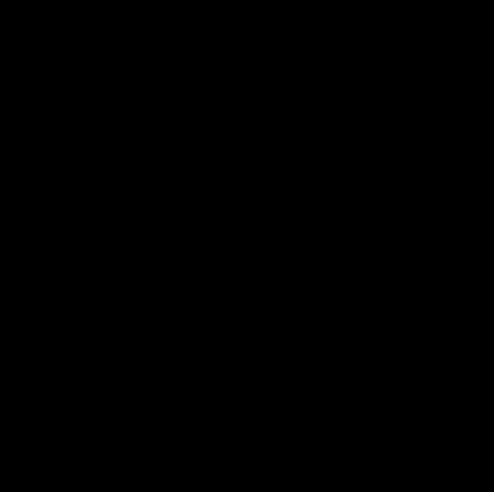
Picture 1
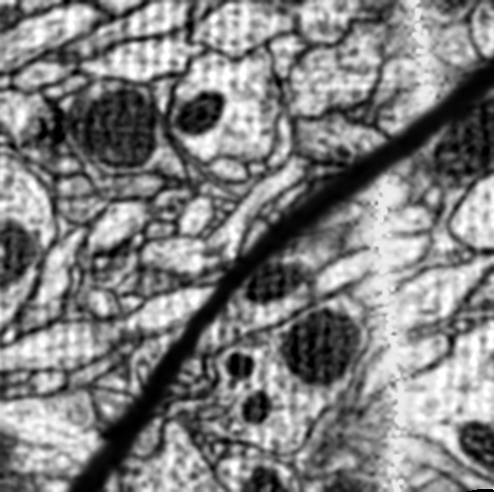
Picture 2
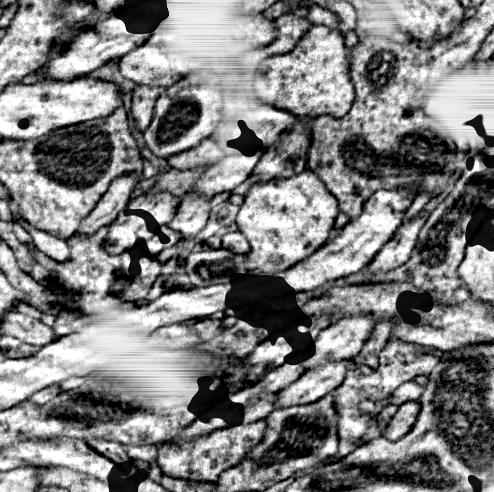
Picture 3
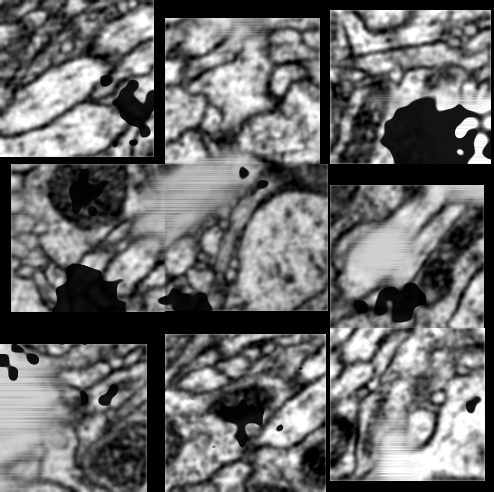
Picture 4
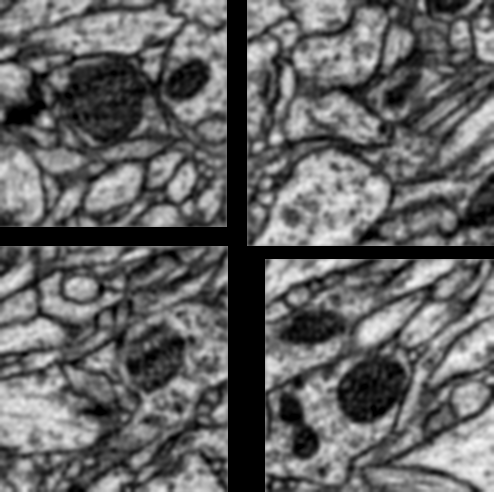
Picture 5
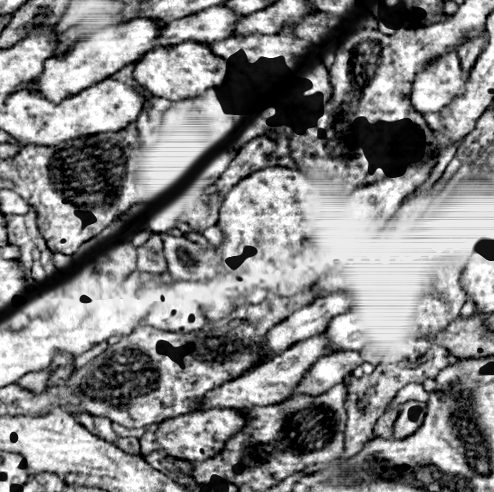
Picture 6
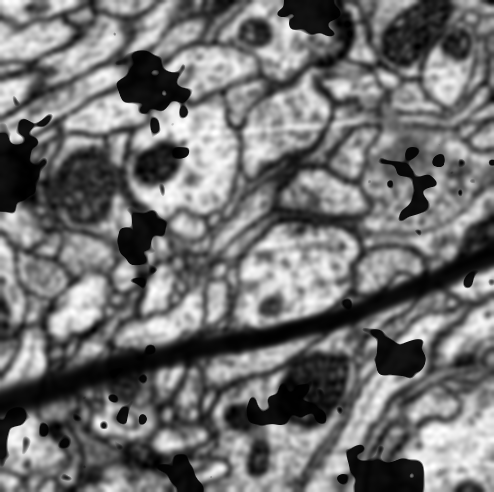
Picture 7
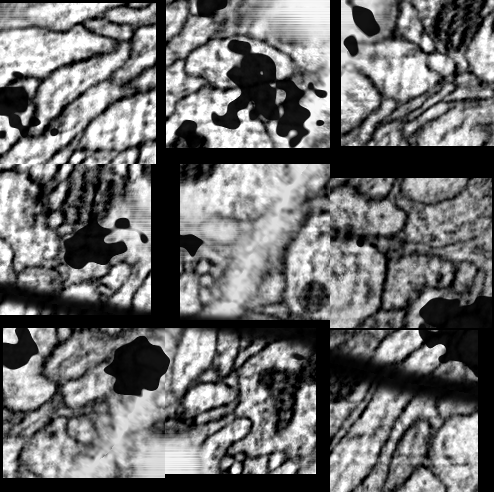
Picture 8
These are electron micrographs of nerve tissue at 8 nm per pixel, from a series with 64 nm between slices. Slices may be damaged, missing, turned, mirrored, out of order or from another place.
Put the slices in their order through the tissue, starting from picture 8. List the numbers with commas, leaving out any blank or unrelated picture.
8, 7, 2, 5, 4, 6, 3

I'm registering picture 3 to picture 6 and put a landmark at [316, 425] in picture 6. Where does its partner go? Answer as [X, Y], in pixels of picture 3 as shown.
[313, 428]

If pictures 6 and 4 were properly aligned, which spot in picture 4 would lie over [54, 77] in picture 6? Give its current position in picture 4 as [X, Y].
[29, 109]

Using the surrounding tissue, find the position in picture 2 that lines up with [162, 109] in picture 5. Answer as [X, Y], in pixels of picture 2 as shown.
[178, 139]

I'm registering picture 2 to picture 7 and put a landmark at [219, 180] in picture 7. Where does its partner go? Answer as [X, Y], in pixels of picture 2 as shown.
[263, 136]

